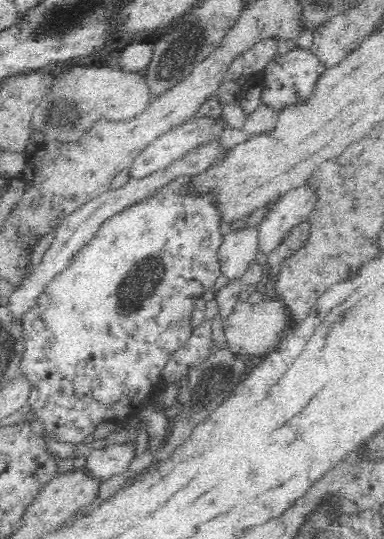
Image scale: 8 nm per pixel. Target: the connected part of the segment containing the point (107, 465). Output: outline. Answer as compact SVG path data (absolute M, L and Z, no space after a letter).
M113 444L104 448L86 451L84 475L102 481L127 470L133 460L133 445Z

